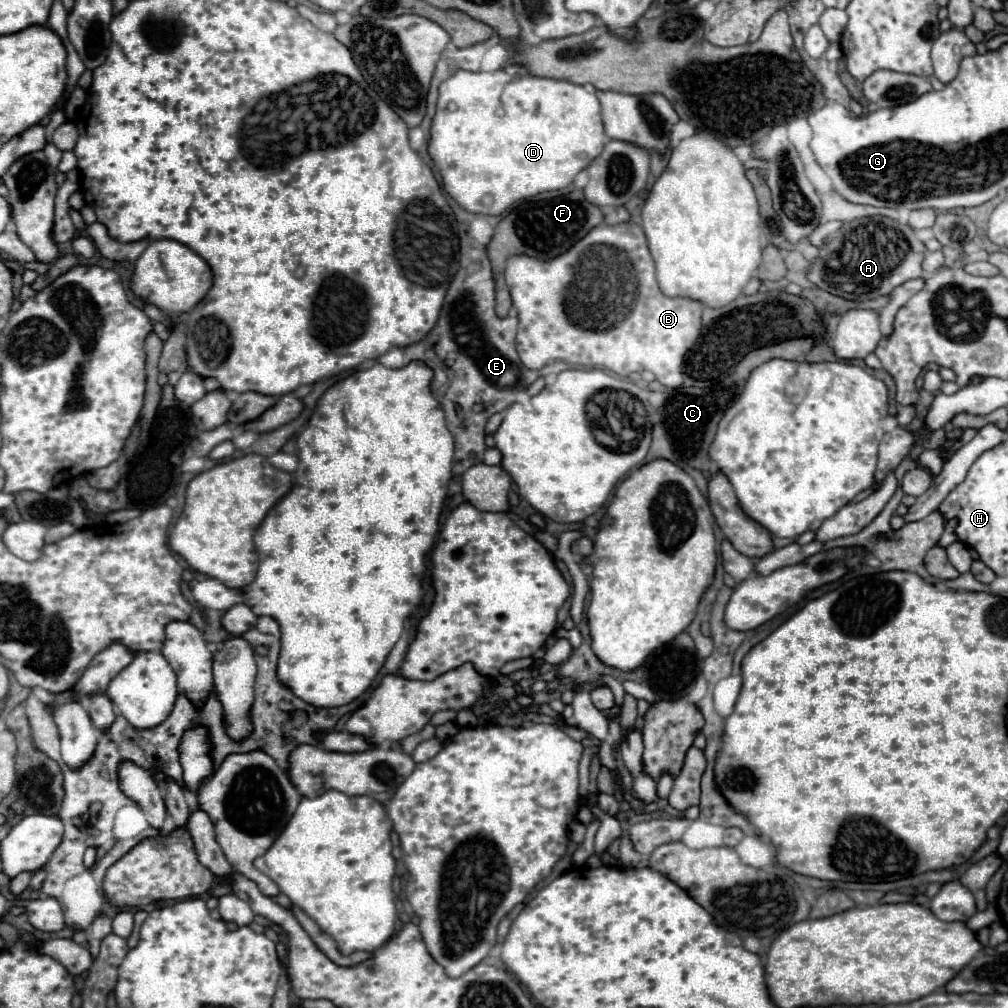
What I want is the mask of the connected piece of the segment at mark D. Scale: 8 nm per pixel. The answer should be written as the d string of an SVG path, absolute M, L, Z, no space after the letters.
M458 70L440 84L436 114L430 126L428 154L438 170L454 168L456 172L440 172L444 190L472 214L500 216L516 200L536 196L548 190L566 188L574 176L584 170L604 148L606 134L600 104L594 92L578 84L512 76L506 72L470 72Z

